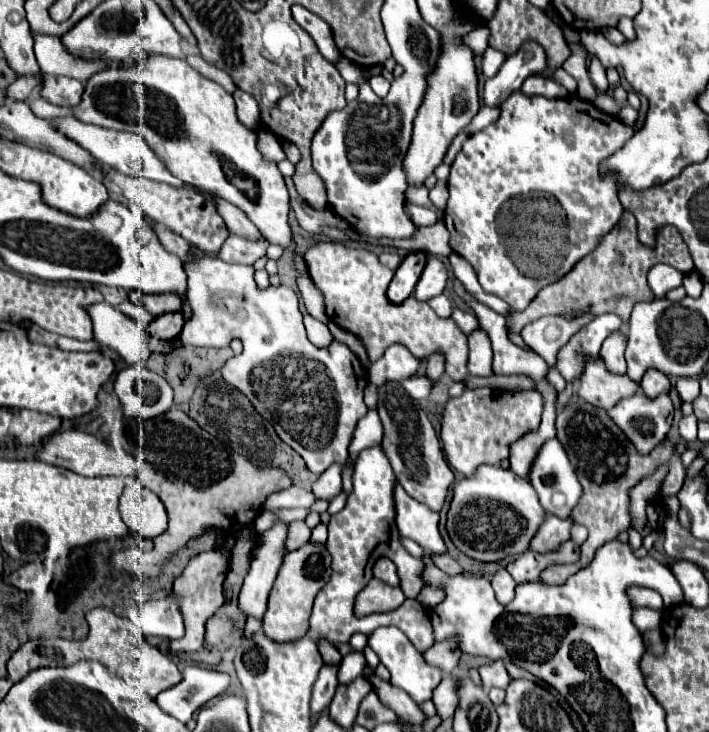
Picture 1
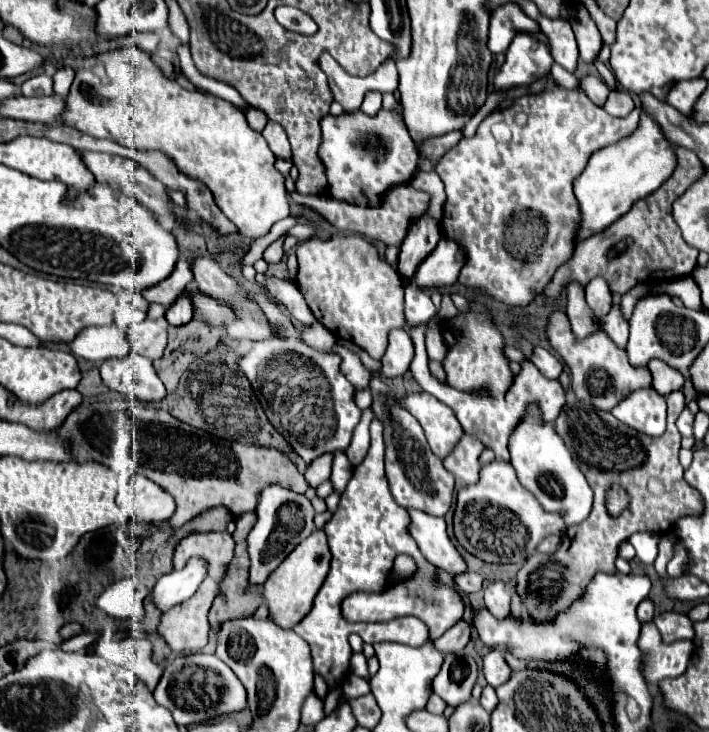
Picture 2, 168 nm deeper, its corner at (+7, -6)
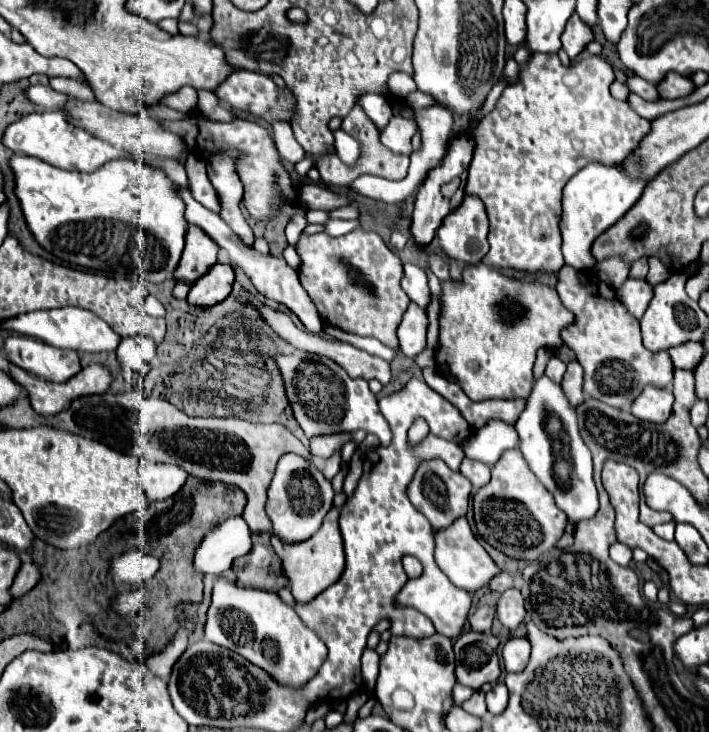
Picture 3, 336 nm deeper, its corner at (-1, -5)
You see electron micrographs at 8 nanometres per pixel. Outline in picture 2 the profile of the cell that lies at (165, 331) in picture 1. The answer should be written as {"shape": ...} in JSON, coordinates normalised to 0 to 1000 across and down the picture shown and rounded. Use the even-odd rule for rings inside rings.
{"shape":[[[262,404],[251,407],[251,413],[245,413],[245,418],[234,423],[234,440],[243,445],[260,445],[268,437],[271,437],[271,415]]]}

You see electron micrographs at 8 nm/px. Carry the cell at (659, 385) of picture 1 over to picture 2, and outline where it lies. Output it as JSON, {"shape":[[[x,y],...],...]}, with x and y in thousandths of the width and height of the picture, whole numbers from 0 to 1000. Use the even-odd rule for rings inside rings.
{"shape":[[[920,492],[914,505],[920,511],[920,530],[934,541],[942,541],[948,533],[959,533],[965,525],[965,514],[931,492]]]}

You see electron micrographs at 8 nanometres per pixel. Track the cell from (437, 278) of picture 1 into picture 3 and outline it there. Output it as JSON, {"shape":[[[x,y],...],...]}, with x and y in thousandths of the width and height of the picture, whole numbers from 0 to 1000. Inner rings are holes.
{"shape":[[[654,269],[649,286],[629,296],[629,307],[615,321],[626,346],[652,359],[674,362],[688,346],[688,294],[674,269]]]}

